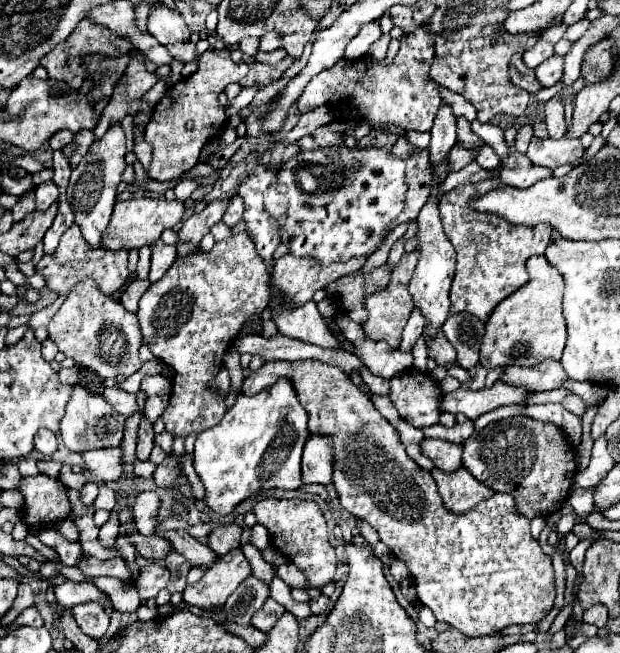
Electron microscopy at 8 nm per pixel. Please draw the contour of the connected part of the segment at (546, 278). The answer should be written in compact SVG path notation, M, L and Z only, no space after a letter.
M535 255L527 260L527 273L529 273L529 281L527 285L523 285L521 289L517 289L515 293L511 293L509 297L505 297L489 315L487 323L485 323L485 337L481 343L481 359L479 363L487 369L495 369L495 367L503 367L503 365L523 365L523 367L531 367L537 365L545 359L561 359L563 347L565 347L565 339L567 339L567 327L563 321L563 313L561 313L561 301L563 301L563 293L565 293L565 281L563 275L547 261L544 255Z

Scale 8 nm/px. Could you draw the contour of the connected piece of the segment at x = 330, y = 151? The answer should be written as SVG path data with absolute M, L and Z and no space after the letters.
M319 147L311 151L297 151L289 161L277 169L275 183L265 191L265 209L279 223L281 243L289 245L295 257L313 257L319 265L335 261L349 261L371 257L381 249L391 231L391 223L405 207L405 159L395 157L385 147Z

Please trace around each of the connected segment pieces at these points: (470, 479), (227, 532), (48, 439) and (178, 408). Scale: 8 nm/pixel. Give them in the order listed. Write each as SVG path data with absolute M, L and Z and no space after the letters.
M459 467L453 473L433 469L431 475L433 475L435 483L437 483L437 489L439 489L441 497L443 497L443 503L453 513L469 511L479 501L493 495L493 489L479 483L465 467Z
M229 523L229 525L219 525L215 527L209 537L207 537L207 545L215 551L217 557L229 553L231 549L239 547L239 539L241 539L241 525L237 523Z
M41 429L37 435L35 435L35 449L41 451L45 457L53 455L55 449L57 449L57 437L55 433L47 431L47 429Z
M243 231L215 243L215 247L209 253L197 249L187 257L177 257L171 269L157 283L153 283L141 297L137 317L139 317L143 341L151 347L151 353L157 359L165 361L175 371L171 399L167 409L161 415L165 423L165 431L171 433L173 437L187 437L191 433L201 433L223 419L227 411L225 397L221 391L213 389L211 385L219 369L223 367L225 349L229 347L233 337L239 333L241 325L247 321L247 317L255 313L263 313L263 309L269 305L269 299L271 299L269 279L271 277L269 277L267 263L257 253L251 237Z

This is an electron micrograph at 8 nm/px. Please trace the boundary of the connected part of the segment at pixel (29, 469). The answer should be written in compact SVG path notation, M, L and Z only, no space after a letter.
M31 457L21 459L17 467L19 467L19 471L21 471L21 475L23 475L23 477L33 477L33 475L39 475L37 461L35 461L35 459L31 459Z

